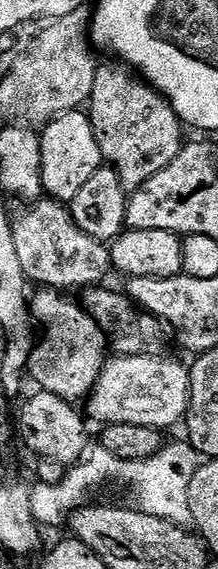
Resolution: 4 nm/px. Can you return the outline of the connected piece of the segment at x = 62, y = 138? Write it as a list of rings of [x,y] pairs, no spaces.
[[[82,109],[71,110],[54,118],[41,130],[41,180],[43,189],[52,199],[69,204],[81,187],[104,165],[101,148],[97,148],[97,136],[93,132],[90,117]]]

